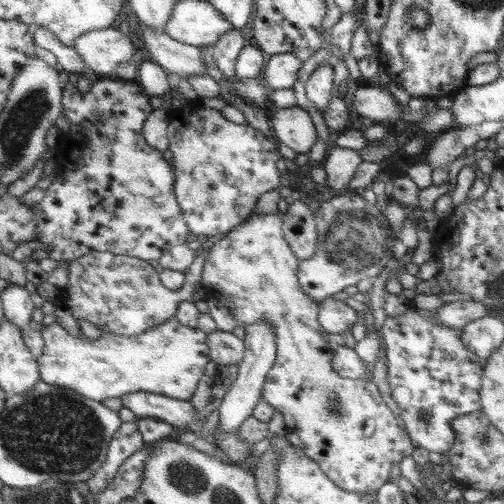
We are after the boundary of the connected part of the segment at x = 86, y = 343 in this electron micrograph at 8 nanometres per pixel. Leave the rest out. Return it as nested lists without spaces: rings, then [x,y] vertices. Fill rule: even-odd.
[[[178,316],[140,336],[124,336],[103,330],[100,338],[90,340],[83,333],[82,337],[70,334],[58,323],[44,327],[42,334],[46,348],[38,359],[42,365],[43,380],[48,384],[72,388],[100,402],[142,391],[190,401],[199,390],[209,352],[207,334],[200,328],[184,325]]]

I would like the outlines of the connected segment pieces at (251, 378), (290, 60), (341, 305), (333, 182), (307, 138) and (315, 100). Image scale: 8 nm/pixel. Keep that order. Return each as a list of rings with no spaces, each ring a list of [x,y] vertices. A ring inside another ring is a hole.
[[[264,322],[248,324],[248,326],[241,329],[240,334],[245,346],[245,357],[239,362],[237,377],[233,379],[231,387],[218,408],[220,411],[220,422],[214,435],[211,436],[214,438],[215,444],[217,444],[215,442],[216,435],[232,434],[234,431],[238,431],[242,422],[253,415],[254,407],[261,399],[267,374],[274,364],[277,355],[275,334],[272,332],[270,324],[264,324]]]
[[[292,53],[276,54],[268,60],[263,75],[270,85],[270,90],[276,91],[293,87],[299,80],[298,74],[304,63]]]
[[[326,297],[319,302],[318,323],[326,333],[342,335],[351,329],[361,314],[343,300]]]
[[[339,146],[332,148],[324,164],[327,193],[341,195],[351,191],[350,181],[362,161],[358,150]]]
[[[298,106],[280,109],[270,119],[274,139],[298,154],[307,154],[319,140],[308,112]]]
[[[322,62],[303,85],[306,98],[314,104],[322,114],[332,102],[332,88],[334,88],[334,70],[331,62]]]

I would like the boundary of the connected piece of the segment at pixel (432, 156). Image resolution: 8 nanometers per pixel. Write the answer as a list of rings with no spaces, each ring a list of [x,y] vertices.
[[[487,121],[472,127],[458,127],[445,131],[434,140],[425,152],[427,162],[434,169],[449,167],[451,162],[460,158],[468,148],[472,148],[483,138],[494,137],[502,130],[502,122]]]

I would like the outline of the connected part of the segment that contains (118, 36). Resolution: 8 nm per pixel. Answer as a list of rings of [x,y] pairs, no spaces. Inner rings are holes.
[[[117,26],[87,32],[76,41],[75,50],[84,57],[97,78],[114,77],[123,63],[141,59],[131,34],[126,36]]]

